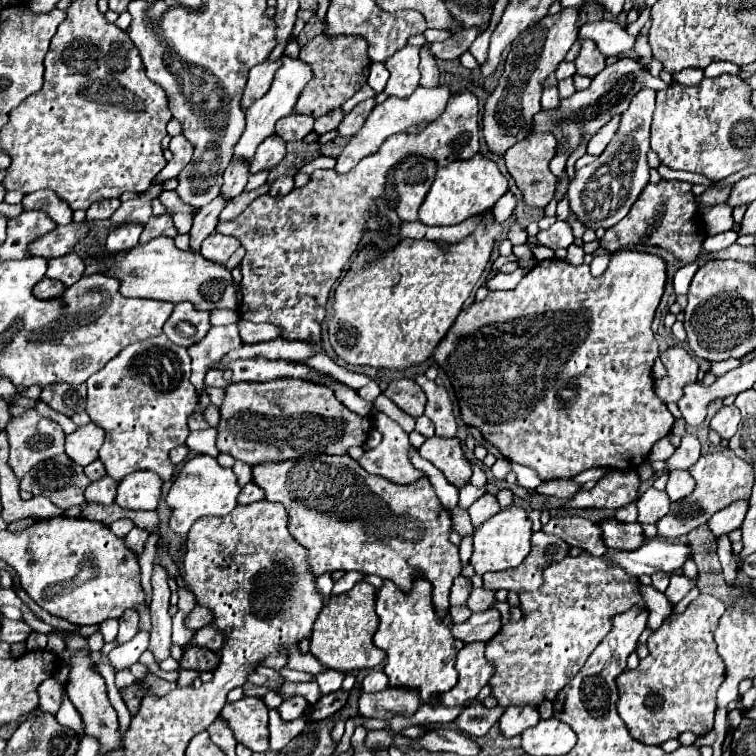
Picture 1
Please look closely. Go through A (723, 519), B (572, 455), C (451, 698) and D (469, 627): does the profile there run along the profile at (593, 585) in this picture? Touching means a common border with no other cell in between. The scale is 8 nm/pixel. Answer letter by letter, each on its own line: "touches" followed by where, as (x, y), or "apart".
A: apart
B: apart
C: touches (490, 660)
D: touches (495, 633)

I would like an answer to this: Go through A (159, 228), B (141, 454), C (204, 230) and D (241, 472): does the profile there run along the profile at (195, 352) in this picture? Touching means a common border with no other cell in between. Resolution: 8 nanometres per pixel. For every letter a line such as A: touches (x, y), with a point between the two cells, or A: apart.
A: apart
B: touches (190, 360)
C: apart
D: apart

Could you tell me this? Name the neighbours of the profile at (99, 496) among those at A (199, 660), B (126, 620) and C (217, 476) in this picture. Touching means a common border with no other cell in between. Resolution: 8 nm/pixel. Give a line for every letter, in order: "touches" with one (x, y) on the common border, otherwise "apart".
A: apart
B: apart
C: apart

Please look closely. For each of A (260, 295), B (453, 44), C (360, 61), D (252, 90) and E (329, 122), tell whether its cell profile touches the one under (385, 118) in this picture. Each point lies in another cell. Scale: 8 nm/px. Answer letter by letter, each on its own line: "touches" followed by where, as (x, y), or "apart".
A: touches (390, 136)
B: apart
C: apart
D: apart
E: apart

